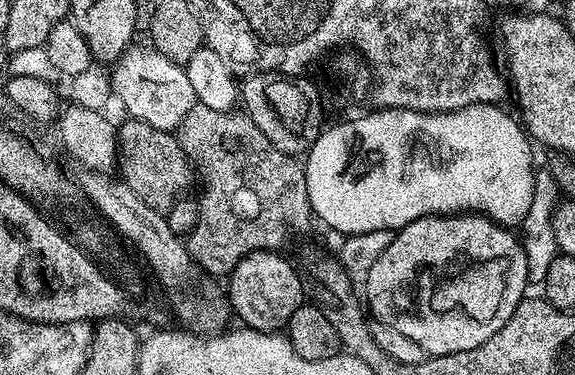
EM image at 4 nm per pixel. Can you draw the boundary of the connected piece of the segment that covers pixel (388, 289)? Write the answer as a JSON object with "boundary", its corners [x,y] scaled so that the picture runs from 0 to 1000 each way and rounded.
{"boundary":[[[842,571],[734,576],[729,587],[692,611],[687,619],[683,645],[677,645],[677,656],[670,656],[670,677],[663,677],[663,688],[656,688],[656,699],[649,699],[649,709],[640,720],[635,739],[635,755],[638,755],[635,811],[643,840],[647,845],[652,840],[650,851],[657,861],[683,869],[683,880],[718,901],[718,912],[725,912],[725,923],[732,923],[732,933],[739,933],[744,952],[795,944],[802,933],[823,933],[823,923],[837,923],[837,912],[850,912],[850,901],[857,901],[857,891],[864,891],[864,880],[871,880],[871,869],[878,869],[878,859],[885,859],[892,827],[899,827],[899,816],[913,795],[915,779],[910,776],[920,768],[917,691],[913,688],[910,645],[897,621],[894,629],[889,619],[894,616],[887,605],[863,595],[861,587]]]}

